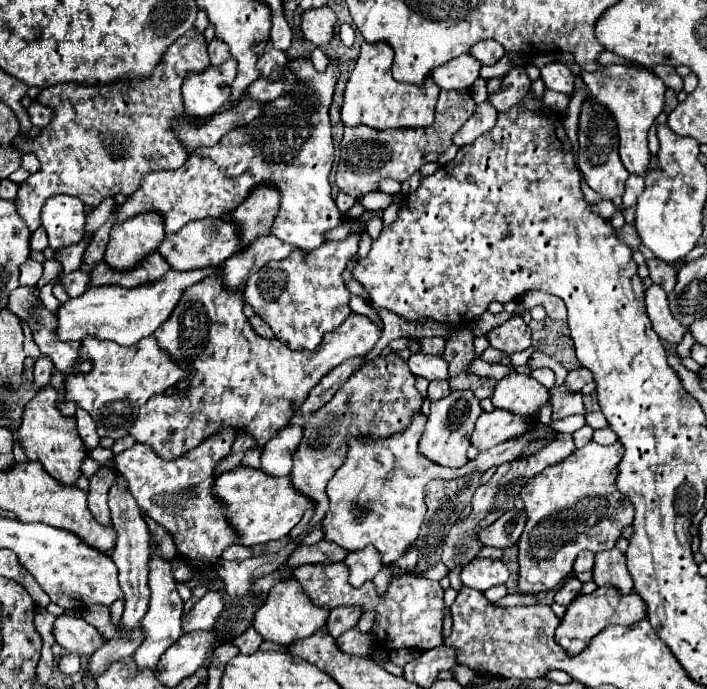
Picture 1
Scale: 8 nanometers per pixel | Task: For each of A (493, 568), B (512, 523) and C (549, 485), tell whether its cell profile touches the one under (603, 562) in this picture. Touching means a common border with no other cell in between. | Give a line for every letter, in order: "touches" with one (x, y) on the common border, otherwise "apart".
A: apart
B: apart
C: touches (604, 550)

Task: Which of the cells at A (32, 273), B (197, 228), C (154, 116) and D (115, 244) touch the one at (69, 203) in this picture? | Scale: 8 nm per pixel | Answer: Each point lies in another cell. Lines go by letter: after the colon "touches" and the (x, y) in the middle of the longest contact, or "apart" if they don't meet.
A: apart
B: apart
C: touches (55, 195)
D: apart

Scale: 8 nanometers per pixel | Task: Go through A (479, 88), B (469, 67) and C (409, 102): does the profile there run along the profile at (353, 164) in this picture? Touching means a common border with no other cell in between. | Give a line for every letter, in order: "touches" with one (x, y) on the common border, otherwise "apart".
A: touches (472, 97)
B: touches (455, 89)
C: touches (400, 128)

